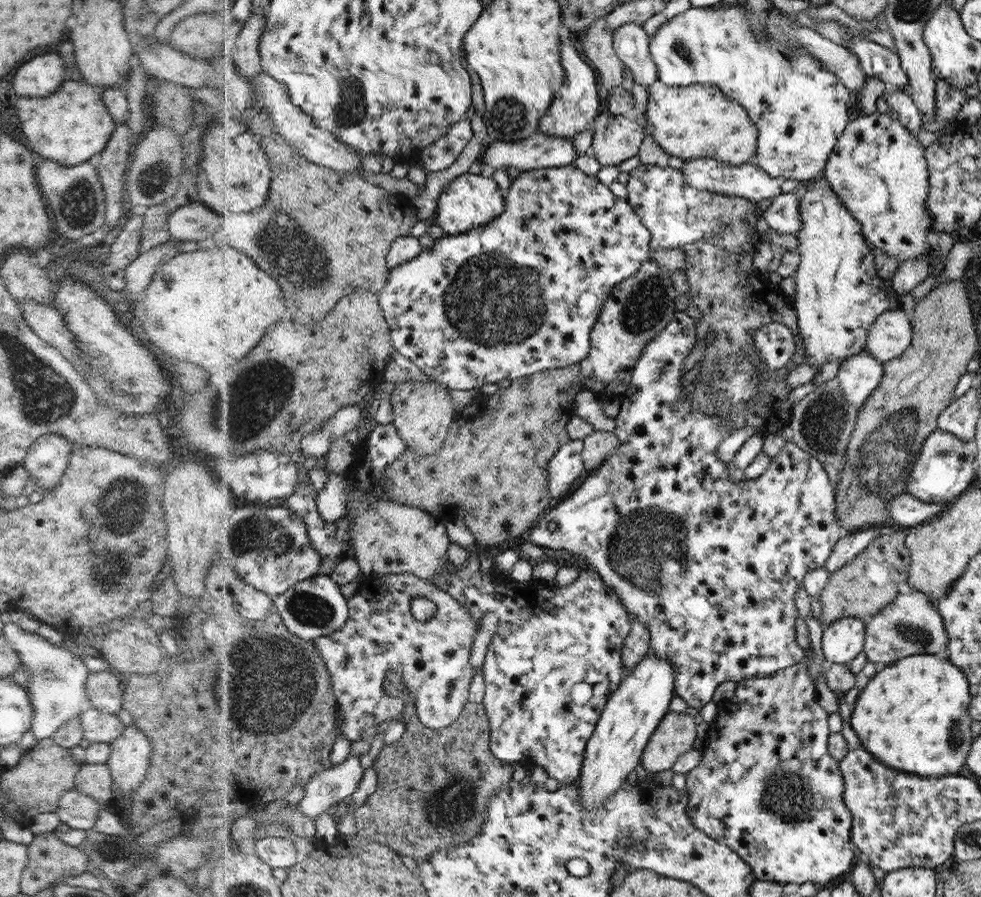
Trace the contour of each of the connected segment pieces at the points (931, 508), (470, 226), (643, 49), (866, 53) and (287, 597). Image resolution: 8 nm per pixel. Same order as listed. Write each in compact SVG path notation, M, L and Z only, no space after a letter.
M907 492L891 498L888 520L906 526L917 526L940 515L951 503L927 503Z
M466 173L456 177L446 186L439 198L438 225L448 236L467 234L468 232L495 221L506 209L506 199L499 190L496 181L490 176Z
M628 23L614 32L615 53L622 59L625 67L632 72L635 84L649 87L659 80L658 67L648 44L651 44L648 34L642 25Z
M852 33L847 36L847 46L859 59L866 76L874 76L884 83L890 82L898 90L908 92L909 78L902 70L896 51Z
M322 574L299 582L286 594L280 595L275 600L275 604L290 632L307 641L315 641L317 638L334 634L344 628L353 609L349 598L344 596L342 585L331 575Z

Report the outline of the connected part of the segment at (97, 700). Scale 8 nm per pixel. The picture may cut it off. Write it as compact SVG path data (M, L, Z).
M112 669L89 673L86 678L88 703L104 714L118 715L123 708L123 681Z

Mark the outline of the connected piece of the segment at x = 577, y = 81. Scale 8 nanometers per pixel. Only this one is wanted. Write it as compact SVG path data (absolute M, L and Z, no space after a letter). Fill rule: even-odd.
M564 42L562 44L562 66L566 71L566 76L562 81L562 86L554 95L552 104L547 110L545 116L539 122L538 132L547 134L548 136L563 136L564 138L572 138L575 134L580 134L588 128L590 120L598 114L598 106L603 106L598 96L598 82L596 82L596 74L594 70L578 56L578 50L574 48L574 44Z

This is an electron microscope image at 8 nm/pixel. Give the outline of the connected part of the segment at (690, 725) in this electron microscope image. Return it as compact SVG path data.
M669 712L643 749L641 764L647 772L662 772L692 749L696 742L696 722L687 713Z

